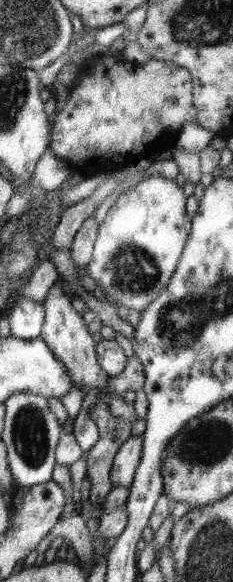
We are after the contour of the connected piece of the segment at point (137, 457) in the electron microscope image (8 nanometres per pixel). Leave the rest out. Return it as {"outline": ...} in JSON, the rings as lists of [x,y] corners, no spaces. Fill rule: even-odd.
{"outline":[[[132,435],[115,455],[114,467],[111,471],[111,479],[114,485],[130,487],[133,482],[136,468],[141,460],[143,438],[140,435]]]}

